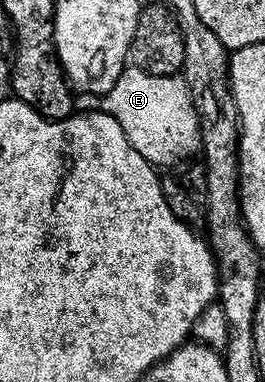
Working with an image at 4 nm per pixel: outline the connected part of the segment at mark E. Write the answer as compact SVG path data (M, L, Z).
M134 66L124 67L101 103L102 111L121 122L133 150L153 166L175 164L200 151L199 118L182 75L158 76Z

